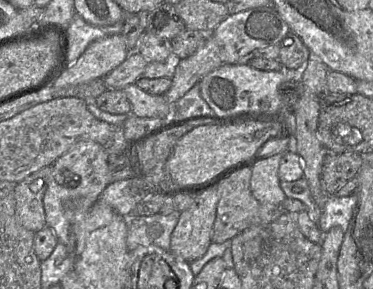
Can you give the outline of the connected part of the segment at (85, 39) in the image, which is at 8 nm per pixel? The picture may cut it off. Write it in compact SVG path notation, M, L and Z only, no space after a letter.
M75 16L66 27L69 39L67 61L71 65L92 42L111 34L121 33L122 23L98 27L88 24L81 16Z

